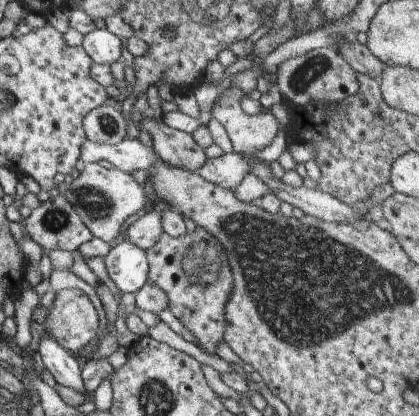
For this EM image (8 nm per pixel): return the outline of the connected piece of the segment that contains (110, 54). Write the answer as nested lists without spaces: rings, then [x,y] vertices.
[[[106,28],[94,29],[83,36],[81,45],[94,64],[110,65],[120,59],[120,38]]]

